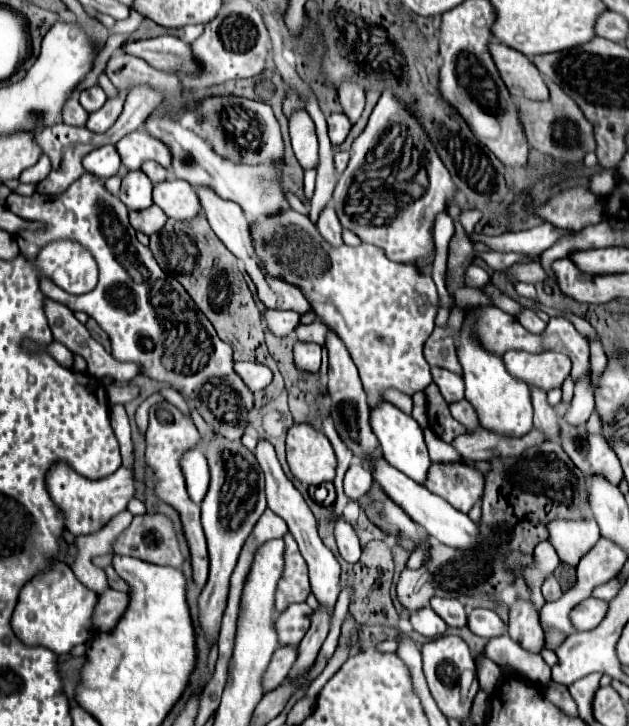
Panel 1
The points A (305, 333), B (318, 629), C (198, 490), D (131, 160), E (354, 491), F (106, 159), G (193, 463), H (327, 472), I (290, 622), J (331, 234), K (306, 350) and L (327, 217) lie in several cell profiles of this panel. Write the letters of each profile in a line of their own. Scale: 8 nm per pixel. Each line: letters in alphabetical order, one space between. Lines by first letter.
A
B
C G
D
E
F
H
I
J L
K

